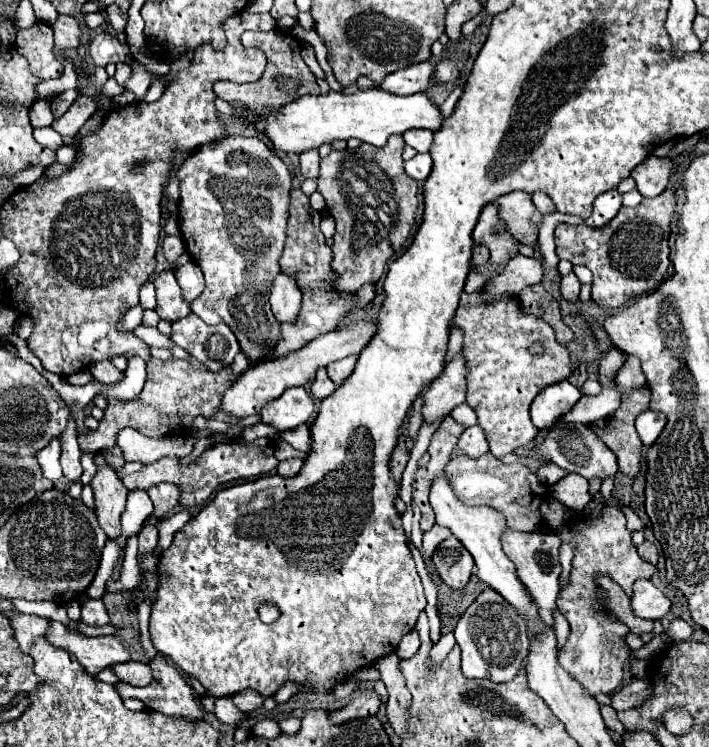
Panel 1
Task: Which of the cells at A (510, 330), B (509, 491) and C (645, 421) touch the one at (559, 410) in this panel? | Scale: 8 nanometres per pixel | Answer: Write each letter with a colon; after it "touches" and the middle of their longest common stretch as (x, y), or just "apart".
A: touches (535, 397)
B: apart
C: apart

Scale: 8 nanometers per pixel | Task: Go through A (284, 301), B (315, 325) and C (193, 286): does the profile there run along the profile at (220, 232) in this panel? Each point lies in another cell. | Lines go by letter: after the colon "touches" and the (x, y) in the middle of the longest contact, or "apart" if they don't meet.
A: touches (269, 301)
B: touches (286, 230)
C: touches (203, 277)

